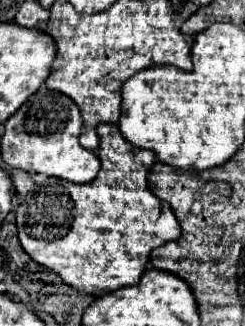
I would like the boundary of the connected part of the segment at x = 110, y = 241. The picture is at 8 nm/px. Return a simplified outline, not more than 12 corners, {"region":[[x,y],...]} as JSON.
{"region":[[96,126],[90,184],[40,178],[16,208],[36,264],[94,296],[180,236],[150,150]]}

